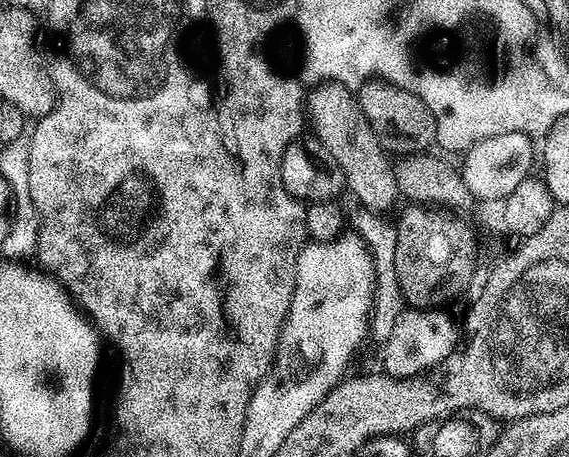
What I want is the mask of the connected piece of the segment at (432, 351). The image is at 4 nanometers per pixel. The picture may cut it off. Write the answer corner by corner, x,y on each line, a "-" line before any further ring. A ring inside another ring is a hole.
407,308
397,318
392,333
383,342
383,372
396,379
410,379
414,375
436,367
440,360
447,359
457,347
460,335
443,310
437,308

